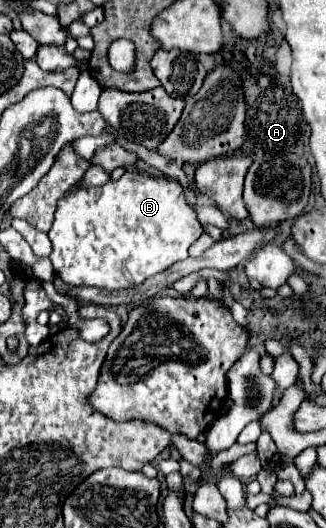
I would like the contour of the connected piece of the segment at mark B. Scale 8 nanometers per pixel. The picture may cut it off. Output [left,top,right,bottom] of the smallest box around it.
[47,171,203,291]

